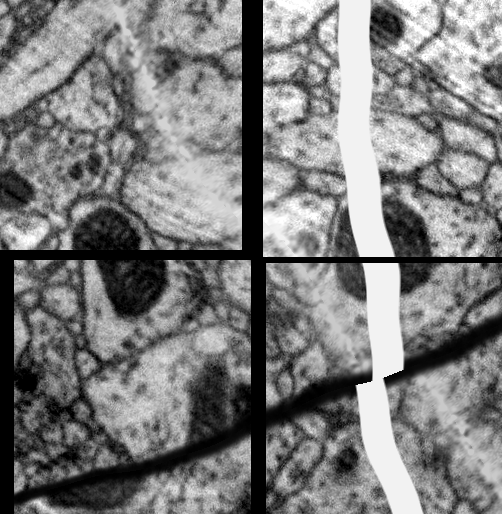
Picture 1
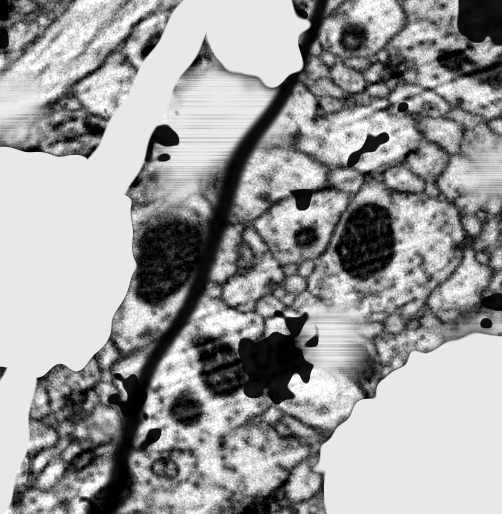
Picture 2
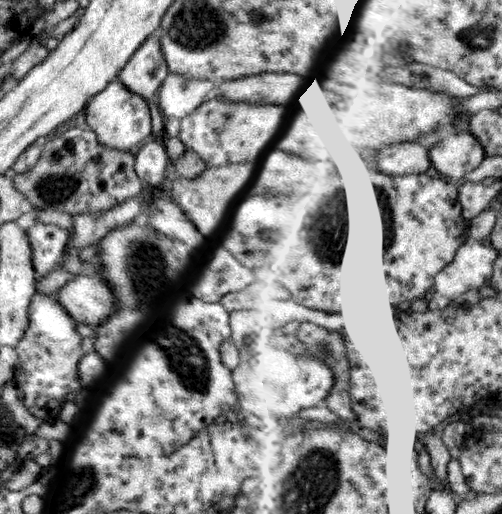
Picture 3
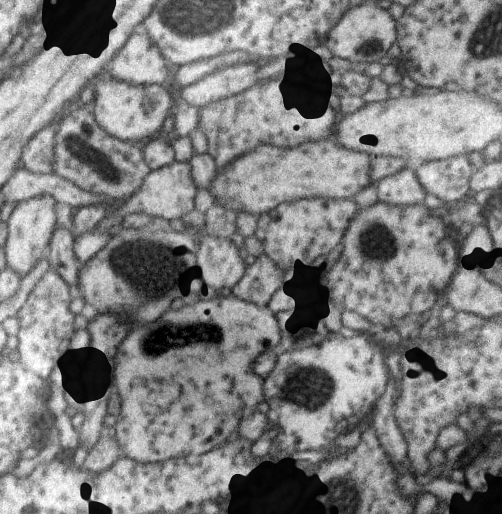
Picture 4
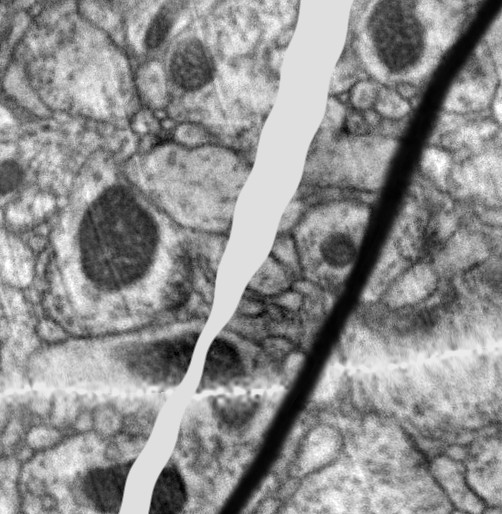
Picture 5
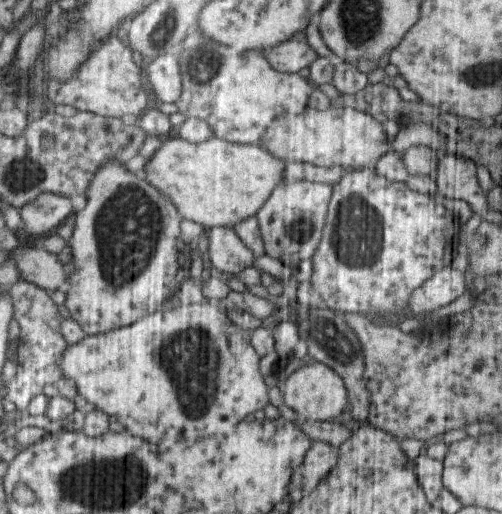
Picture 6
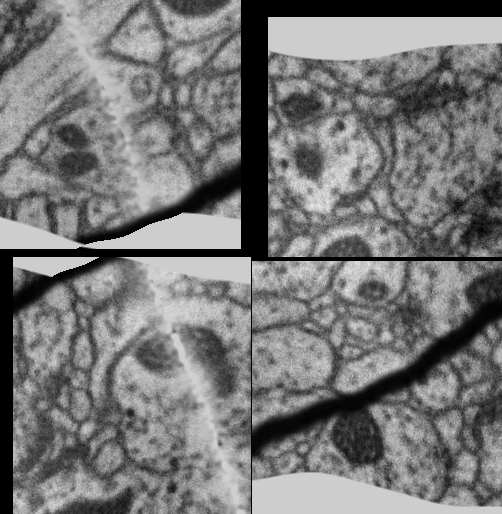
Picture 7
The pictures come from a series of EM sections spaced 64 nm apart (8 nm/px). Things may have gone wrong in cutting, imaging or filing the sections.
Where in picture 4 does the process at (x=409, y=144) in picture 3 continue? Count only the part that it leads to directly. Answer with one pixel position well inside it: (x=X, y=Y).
(x=402, y=188)

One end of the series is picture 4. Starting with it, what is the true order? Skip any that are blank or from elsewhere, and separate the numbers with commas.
4, 7, 3, 2, 1, 6, 5

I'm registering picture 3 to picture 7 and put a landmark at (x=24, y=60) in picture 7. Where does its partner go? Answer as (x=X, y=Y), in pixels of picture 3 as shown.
(x=29, y=83)

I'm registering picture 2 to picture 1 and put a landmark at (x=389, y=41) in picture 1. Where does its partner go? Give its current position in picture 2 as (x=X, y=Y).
(x=357, y=39)

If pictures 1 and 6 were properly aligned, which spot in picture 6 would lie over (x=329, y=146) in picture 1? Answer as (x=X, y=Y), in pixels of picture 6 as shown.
(x=330, y=139)

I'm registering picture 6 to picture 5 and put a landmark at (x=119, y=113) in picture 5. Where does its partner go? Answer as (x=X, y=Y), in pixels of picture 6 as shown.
(x=125, y=108)

